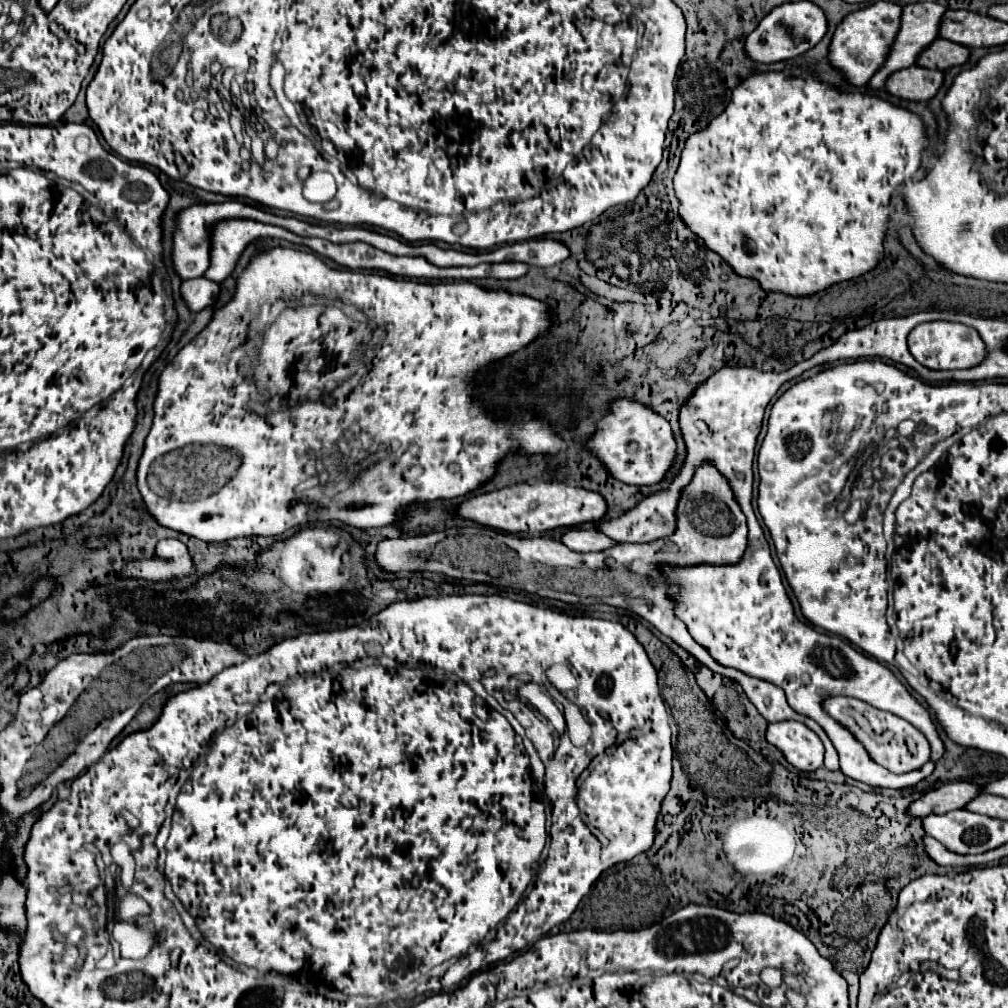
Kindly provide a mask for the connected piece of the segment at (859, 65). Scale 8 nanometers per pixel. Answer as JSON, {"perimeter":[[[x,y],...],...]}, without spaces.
{"perimeter":[[[879,1],[861,11],[847,15],[843,23],[837,27],[831,41],[829,59],[837,69],[841,69],[849,77],[853,85],[857,87],[867,85],[869,79],[883,67],[901,29],[901,13],[903,13],[901,5]]]}

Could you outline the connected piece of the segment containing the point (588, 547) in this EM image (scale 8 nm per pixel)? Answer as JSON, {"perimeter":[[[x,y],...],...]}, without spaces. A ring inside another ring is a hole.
{"perimeter":[[[571,529],[561,537],[561,541],[577,553],[605,551],[605,549],[611,549],[617,545],[617,541],[613,541],[611,537],[607,537],[605,533],[601,533],[597,529]]]}

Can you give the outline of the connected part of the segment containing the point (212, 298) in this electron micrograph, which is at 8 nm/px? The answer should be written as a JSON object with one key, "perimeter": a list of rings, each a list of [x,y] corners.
{"perimeter":[[[201,277],[201,279],[183,281],[181,293],[183,293],[183,299],[187,301],[189,309],[193,313],[199,313],[199,311],[203,311],[205,307],[209,307],[211,303],[217,301],[221,289],[215,281],[209,281],[209,279]]]}

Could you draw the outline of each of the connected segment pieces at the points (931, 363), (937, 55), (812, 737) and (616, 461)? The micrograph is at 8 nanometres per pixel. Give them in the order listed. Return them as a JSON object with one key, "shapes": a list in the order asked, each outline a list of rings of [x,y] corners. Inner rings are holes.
{"shapes":[[[[931,321],[931,323],[917,325],[909,333],[909,351],[923,367],[933,371],[971,369],[981,365],[989,355],[985,341],[973,327],[961,323],[949,323],[949,321]]],[[[939,39],[937,43],[929,45],[927,51],[921,53],[919,57],[919,65],[921,67],[927,67],[927,69],[951,69],[951,67],[957,67],[957,65],[963,65],[967,63],[971,57],[971,51],[963,45],[957,45],[953,41],[947,41],[947,39]]],[[[777,721],[767,727],[767,741],[779,747],[785,759],[803,771],[815,771],[823,767],[823,743],[821,739],[799,721]]],[[[617,399],[611,405],[611,413],[603,417],[601,429],[589,439],[589,445],[615,479],[637,487],[661,483],[673,469],[677,453],[677,441],[669,421],[631,399]]]]}

